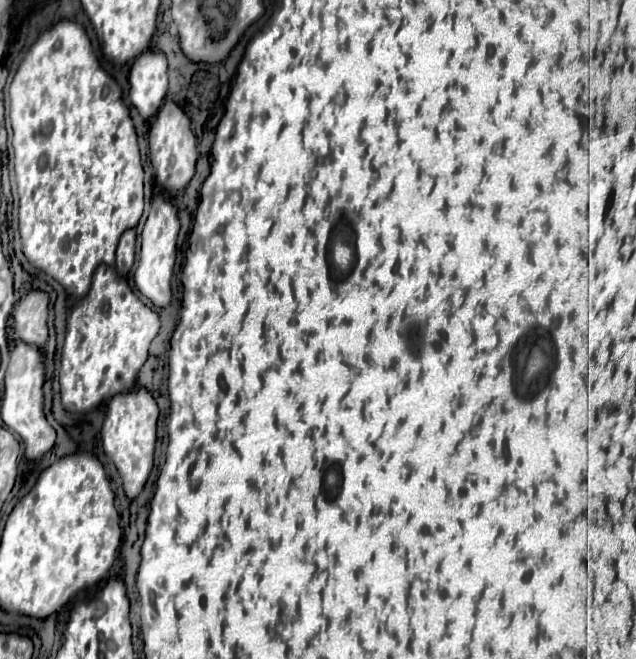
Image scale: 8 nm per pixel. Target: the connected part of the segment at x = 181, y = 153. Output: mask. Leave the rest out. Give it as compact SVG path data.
M166 100L158 114L152 120L150 126L150 160L152 160L152 168L156 174L156 182L160 186L164 186L170 192L178 192L182 190L190 178L194 176L194 168L196 168L196 158L198 158L198 150L196 150L196 136L190 128L190 118L186 116L186 112L174 102L174 100Z

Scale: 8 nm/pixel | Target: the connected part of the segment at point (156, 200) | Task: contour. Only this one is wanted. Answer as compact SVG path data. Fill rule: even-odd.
M156 194L150 204L150 214L146 218L146 224L142 228L142 240L140 240L140 262L134 274L138 290L158 308L168 306L172 298L172 270L176 262L176 238L180 230L180 220L176 214L174 204L164 198L162 194Z

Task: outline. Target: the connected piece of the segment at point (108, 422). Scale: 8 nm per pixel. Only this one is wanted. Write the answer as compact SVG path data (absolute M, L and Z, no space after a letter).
M146 388L122 392L122 396L114 396L114 400L110 400L106 408L106 418L102 424L102 446L106 456L118 468L128 498L136 498L140 494L152 470L156 446L156 422L158 406Z

